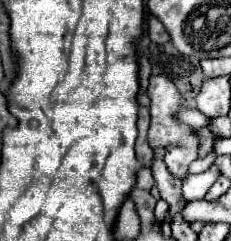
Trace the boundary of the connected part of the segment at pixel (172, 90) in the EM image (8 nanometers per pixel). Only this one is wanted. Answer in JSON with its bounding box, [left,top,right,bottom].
[147,74,199,178]

